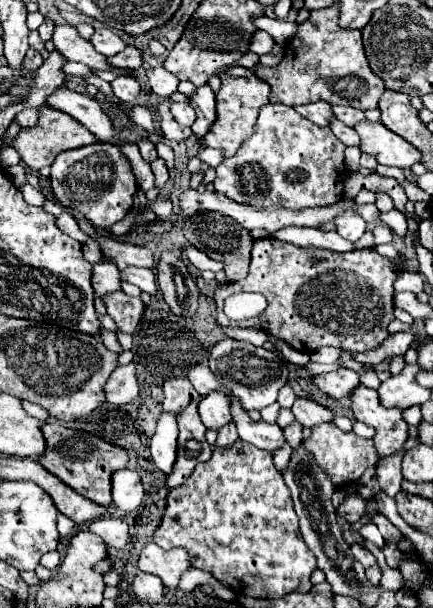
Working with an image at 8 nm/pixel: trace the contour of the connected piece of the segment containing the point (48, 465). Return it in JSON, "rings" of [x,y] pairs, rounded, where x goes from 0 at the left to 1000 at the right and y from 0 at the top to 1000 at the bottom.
{"rings":[[[106,696],[97,699],[97,715],[106,722],[106,742],[83,755],[106,775],[129,781],[139,791],[148,791],[157,801],[166,801],[176,811],[194,814],[199,821],[249,834],[259,827],[254,817],[254,781],[268,771],[286,771],[296,765],[296,745],[259,729],[245,729],[240,722],[226,722],[194,709],[152,706],[134,696]]]}

